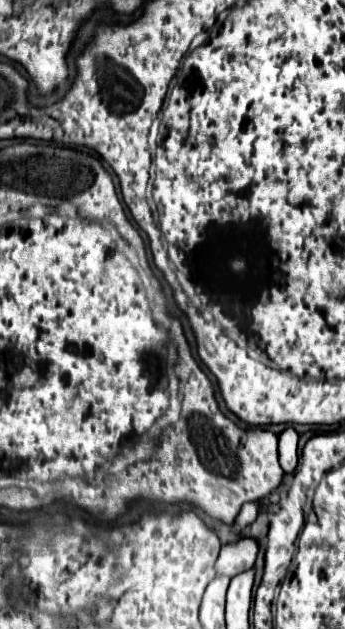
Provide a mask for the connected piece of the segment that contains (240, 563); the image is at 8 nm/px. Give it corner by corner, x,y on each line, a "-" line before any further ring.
241,537
221,547
217,559
217,575
239,575
255,565
259,553
259,541
253,537

